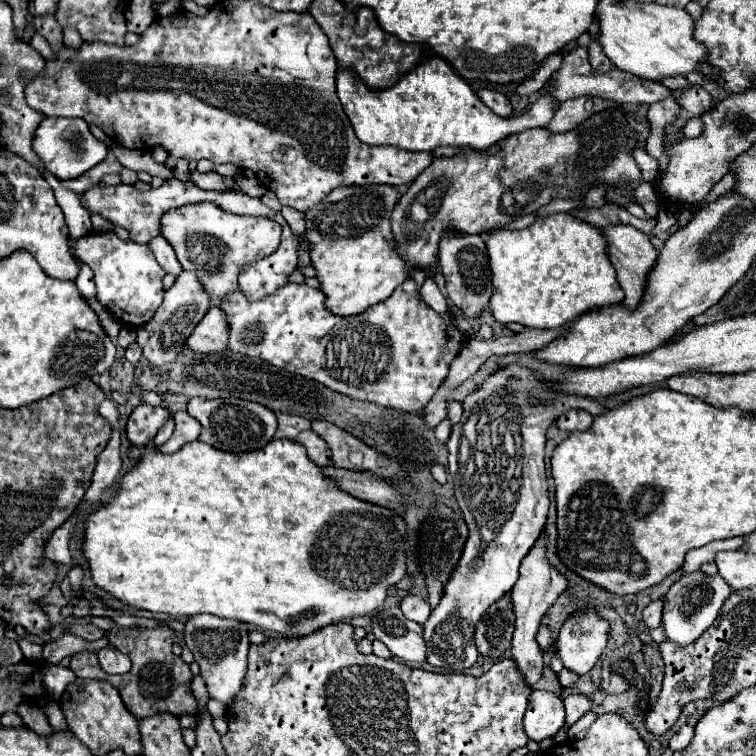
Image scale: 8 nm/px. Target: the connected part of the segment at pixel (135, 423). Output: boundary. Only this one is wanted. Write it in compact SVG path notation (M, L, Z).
M140 404L132 410L126 424L126 436L134 446L148 446L152 444L156 432L164 426L168 418L166 408L152 408L148 404Z

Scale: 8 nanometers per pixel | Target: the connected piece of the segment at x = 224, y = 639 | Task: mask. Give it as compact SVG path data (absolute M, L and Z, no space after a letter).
M196 614L188 618L184 626L186 634L186 644L194 654L194 660L200 666L200 676L206 682L206 688L210 692L210 698L220 700L222 704L230 704L234 700L234 694L240 690L244 674L246 674L246 664L248 664L248 624L240 620L228 620L228 618L218 618L210 614Z

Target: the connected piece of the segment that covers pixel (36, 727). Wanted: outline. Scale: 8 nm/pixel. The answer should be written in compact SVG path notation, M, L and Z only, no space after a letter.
M22 704L22 708L18 708L18 714L22 716L24 724L30 730L34 730L36 734L40 734L40 736L50 736L52 734L52 728L50 728L46 716L38 708L34 708L30 704Z

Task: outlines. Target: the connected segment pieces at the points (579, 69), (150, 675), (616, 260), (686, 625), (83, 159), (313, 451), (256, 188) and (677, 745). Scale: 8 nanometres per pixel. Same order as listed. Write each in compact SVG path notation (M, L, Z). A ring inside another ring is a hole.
M576 48L572 52L568 52L562 60L562 66L558 70L558 74L550 80L550 94L558 100L570 100L570 98L578 98L578 96L600 96L604 100L614 100L618 104L632 104L632 106L640 106L640 104L652 104L658 102L666 96L672 94L672 90L664 88L660 82L650 82L650 80L642 80L634 74L626 74L618 68L612 68L606 74L594 72L590 62L588 62L588 52L586 48Z
M162 624L160 628L118 628L108 632L108 640L112 640L114 648L122 654L126 654L132 660L132 668L126 674L106 674L100 664L98 656L92 652L80 652L74 654L70 660L70 668L76 672L78 678L92 678L92 680L104 680L110 682L114 688L118 688L120 698L124 706L134 714L138 720L150 718L156 714L172 714L172 716L184 716L184 714L196 714L196 698L192 696L190 682L192 682L192 672L190 666L180 658L172 654L172 644L174 644L174 630Z
M612 224L612 226L606 226L606 228L602 228L602 234L606 238L608 256L610 256L610 262L614 264L614 268L616 268L618 282L620 282L624 294L626 294L624 306L634 308L640 302L640 298L642 298L646 276L648 276L650 268L654 266L654 260L658 256L658 250L650 244L650 238L644 232L636 230L634 226L628 226L628 224Z
M692 572L682 576L678 582L674 582L664 598L664 616L662 626L666 632L666 638L676 644L690 644L694 642L706 628L714 624L714 620L720 614L720 608L724 600L732 594L732 588L722 580L720 574L708 576L704 572Z
M44 118L34 136L34 152L38 152L42 164L58 180L72 180L72 178L82 176L84 172L88 172L98 162L102 162L108 154L108 148L104 142L100 142L92 136L92 132L88 130L88 124L84 120Z
M312 430L302 432L296 442L306 448L308 458L312 462L316 462L318 466L328 466L330 464L330 448L320 436L316 436L316 432L312 432Z
M238 174L235 180L238 185L238 191L250 197L260 198L269 191L256 176L246 177L243 174Z
M684 724L684 726L670 738L670 748L672 748L674 752L676 752L676 750L684 750L684 748L690 744L692 736L694 736L694 728L688 726L688 724Z

